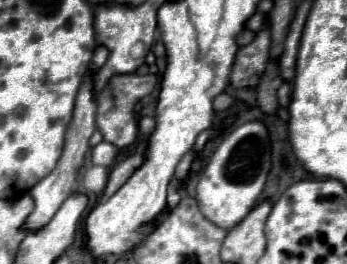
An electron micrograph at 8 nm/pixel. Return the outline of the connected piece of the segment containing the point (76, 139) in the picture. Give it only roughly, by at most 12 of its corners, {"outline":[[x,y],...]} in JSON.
{"outline":[[90,76],[82,80],[56,168],[32,190],[26,228],[48,224],[70,196],[96,130]]}

